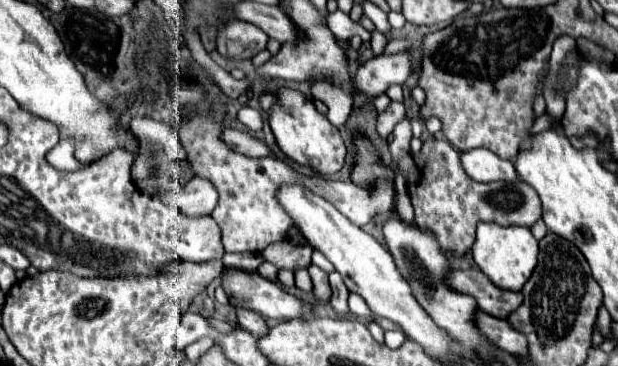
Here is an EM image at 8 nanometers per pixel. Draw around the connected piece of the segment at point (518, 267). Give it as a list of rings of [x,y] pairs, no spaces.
[[[478,224],[476,242],[472,246],[474,262],[480,266],[480,270],[500,288],[504,290],[522,290],[528,276],[532,274],[538,258],[538,240],[532,236],[530,228],[524,226],[498,226],[498,224]]]

